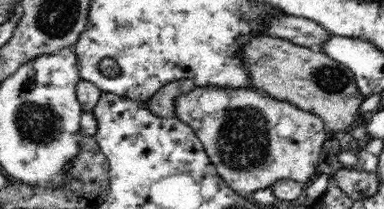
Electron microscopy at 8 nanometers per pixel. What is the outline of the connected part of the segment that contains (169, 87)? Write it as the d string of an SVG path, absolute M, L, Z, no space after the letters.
M190 79L174 80L165 84L150 98L148 110L158 117L176 117L176 98L192 92L196 87Z

